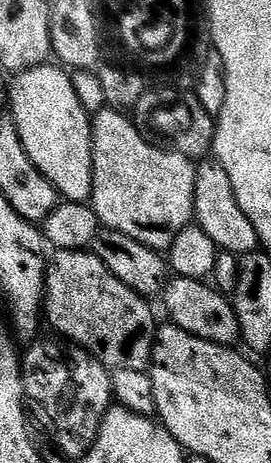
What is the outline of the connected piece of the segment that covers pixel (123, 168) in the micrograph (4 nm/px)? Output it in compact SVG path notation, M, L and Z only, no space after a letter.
M106 107L91 120L93 150L93 190L90 205L104 229L120 232L156 250L170 248L173 238L192 223L195 214L196 165L179 152L169 152L150 144L122 111Z

